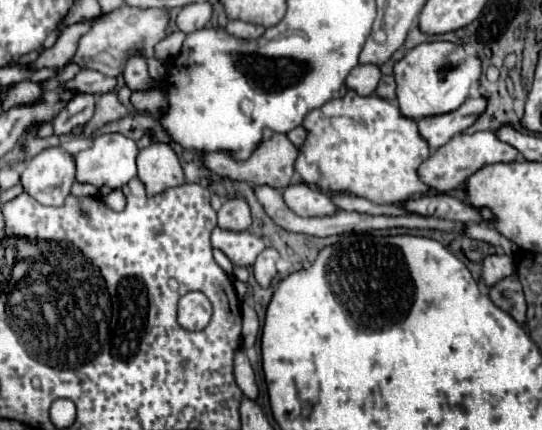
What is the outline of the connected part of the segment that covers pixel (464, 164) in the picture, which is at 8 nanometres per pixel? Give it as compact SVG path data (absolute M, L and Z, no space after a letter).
M479 131L479 133L471 133L471 135L469 133L459 133L449 143L445 143L437 151L433 151L433 155L419 165L417 175L433 191L447 193L451 189L457 189L469 175L473 175L483 165L501 163L501 161L507 163L507 161L515 161L515 159L517 159L517 151L511 145L499 141L493 131Z

